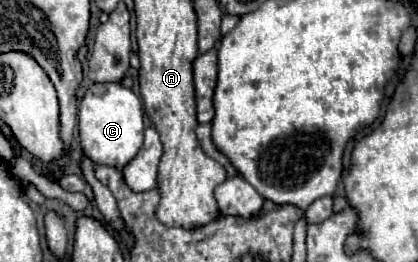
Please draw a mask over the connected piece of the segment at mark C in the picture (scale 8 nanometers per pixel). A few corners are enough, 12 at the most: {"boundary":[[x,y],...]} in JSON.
{"boundary":[[92,84],[78,136],[94,164],[122,170],[144,142],[140,98]]}

